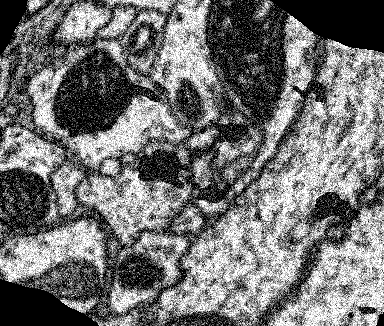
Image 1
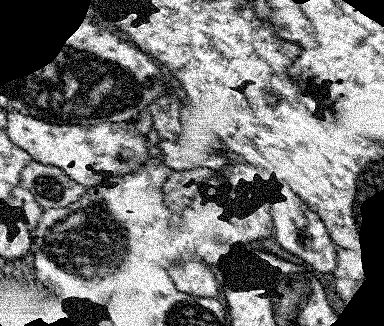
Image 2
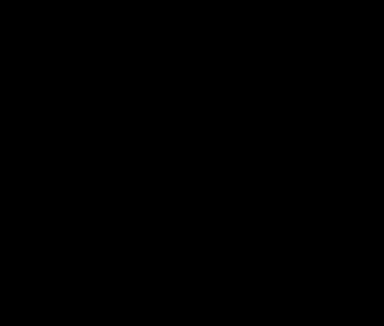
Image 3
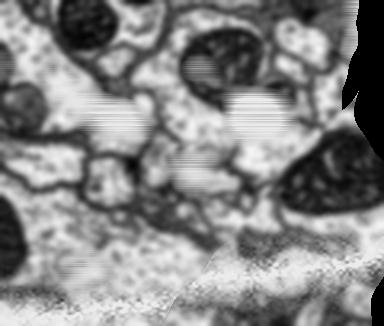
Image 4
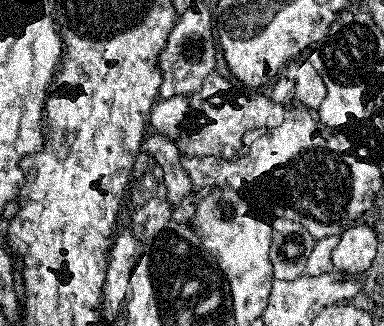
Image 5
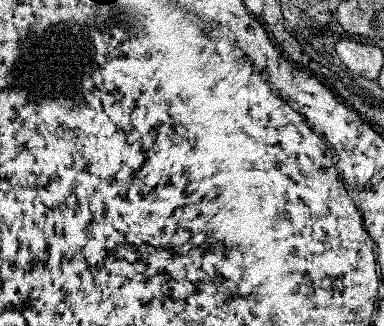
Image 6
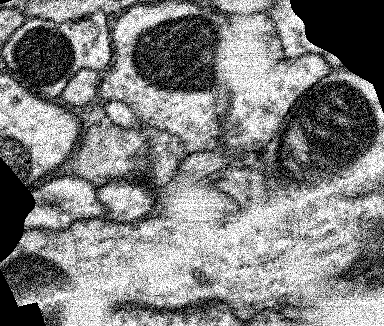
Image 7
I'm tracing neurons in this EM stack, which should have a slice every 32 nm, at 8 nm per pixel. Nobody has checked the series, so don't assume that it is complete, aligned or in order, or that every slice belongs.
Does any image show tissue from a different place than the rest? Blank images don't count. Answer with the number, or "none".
6

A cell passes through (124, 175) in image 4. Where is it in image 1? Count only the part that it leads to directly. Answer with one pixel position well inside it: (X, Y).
(190, 222)

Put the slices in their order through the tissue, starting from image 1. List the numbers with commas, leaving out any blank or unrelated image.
1, 5, 2, 7, 4

